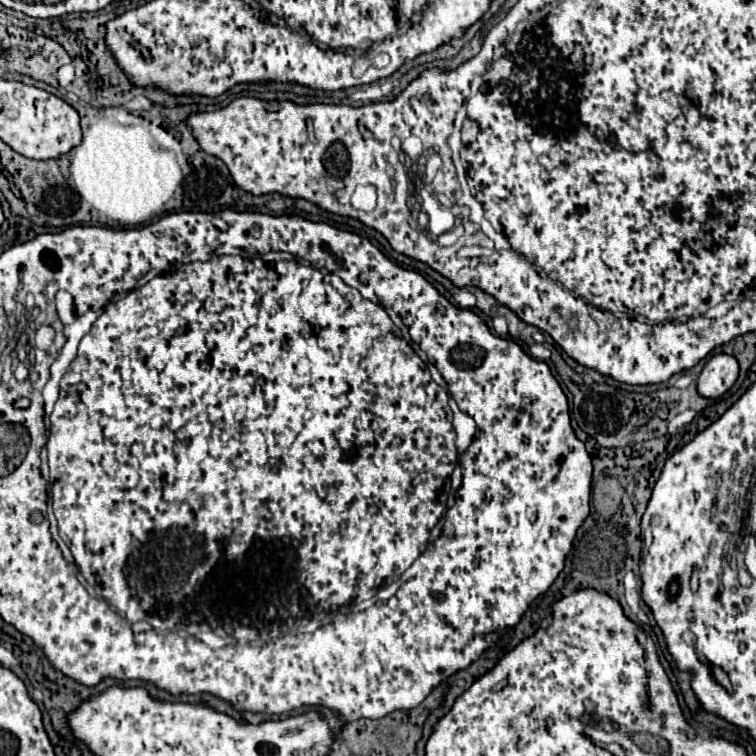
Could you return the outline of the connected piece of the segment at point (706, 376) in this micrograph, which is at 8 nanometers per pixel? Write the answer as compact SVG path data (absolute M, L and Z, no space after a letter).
M725 353L713 355L705 363L699 375L699 381L697 381L699 395L703 397L723 395L737 381L737 375L739 375L739 363L733 355L725 355Z

